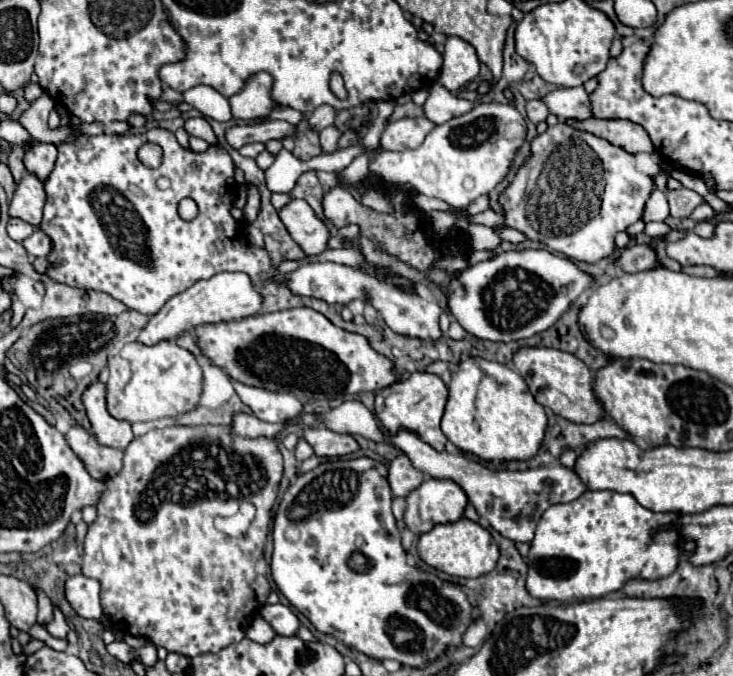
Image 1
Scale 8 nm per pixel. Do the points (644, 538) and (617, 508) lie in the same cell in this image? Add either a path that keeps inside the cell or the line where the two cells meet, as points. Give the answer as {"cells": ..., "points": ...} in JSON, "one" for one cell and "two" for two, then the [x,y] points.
{"cells":"one","points":[[631,525]]}

